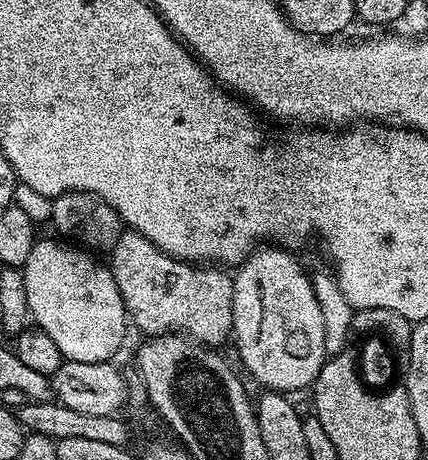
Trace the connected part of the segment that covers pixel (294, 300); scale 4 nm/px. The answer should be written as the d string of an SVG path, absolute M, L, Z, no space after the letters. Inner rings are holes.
M267 244L250 254L233 274L233 343L239 349L243 366L257 381L271 392L303 390L314 383L325 361L325 336L322 334L322 318L317 296L314 295L310 277L303 275L303 266L292 251Z

